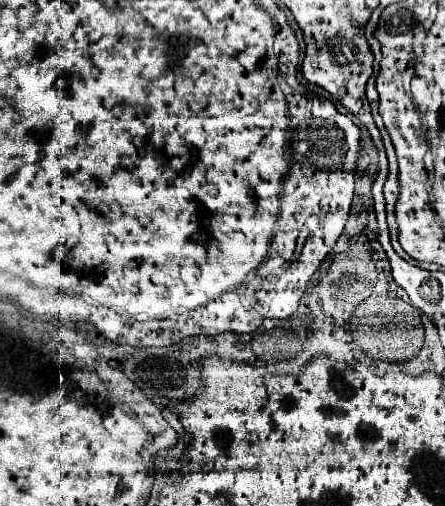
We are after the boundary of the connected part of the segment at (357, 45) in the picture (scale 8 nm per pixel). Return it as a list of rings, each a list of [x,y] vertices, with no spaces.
[[[347,17],[347,37],[319,37],[319,39],[315,39],[311,35],[305,35],[307,51],[305,51],[305,59],[301,63],[301,73],[307,83],[323,87],[333,97],[337,97],[339,103],[349,113],[355,113],[357,119],[367,127],[373,143],[377,147],[377,153],[381,153],[383,151],[381,135],[379,135],[379,129],[371,117],[369,101],[365,97],[365,83],[371,77],[371,63],[373,63],[373,53],[369,51],[369,45],[363,37],[365,23],[367,21],[351,21],[351,17]]]

